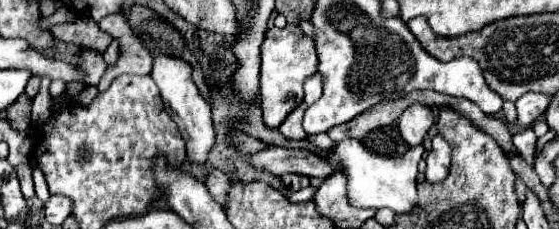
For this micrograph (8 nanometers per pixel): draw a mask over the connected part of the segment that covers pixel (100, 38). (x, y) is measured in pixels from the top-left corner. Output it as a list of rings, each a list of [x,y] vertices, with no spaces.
[[[83,17],[73,25],[53,25],[49,31],[57,41],[73,43],[85,49],[95,49],[99,53],[103,53],[111,43],[111,35],[101,31],[99,25],[89,17]]]

